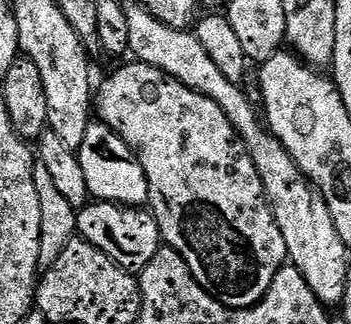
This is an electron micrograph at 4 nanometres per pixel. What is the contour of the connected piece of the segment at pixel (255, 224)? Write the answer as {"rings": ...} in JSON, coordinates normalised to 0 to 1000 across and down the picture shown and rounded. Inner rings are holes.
{"rings":[[[396,191],[373,194],[348,201],[333,222],[313,225],[288,259],[282,250],[279,281],[268,296],[271,355],[279,361],[282,380],[336,410],[359,438],[359,451],[370,451],[385,469],[387,488],[396,494],[405,525],[422,552],[422,630],[427,633],[427,648],[444,664],[444,682],[456,701],[459,744],[507,784],[519,784],[530,821],[541,821],[541,833],[561,870],[590,901],[613,907],[644,948],[718,951],[764,904],[781,858],[795,846],[798,830],[812,824],[821,802],[815,735],[803,735],[803,710],[792,710],[775,642],[764,630],[764,605],[752,593],[752,565],[729,522],[718,472],[707,448],[695,441],[695,429],[672,407],[672,392],[655,377],[655,364],[638,349],[632,327],[621,327],[621,315],[610,315],[598,302],[541,278],[541,265],[484,241],[459,210],[442,210],[425,198]]]}

